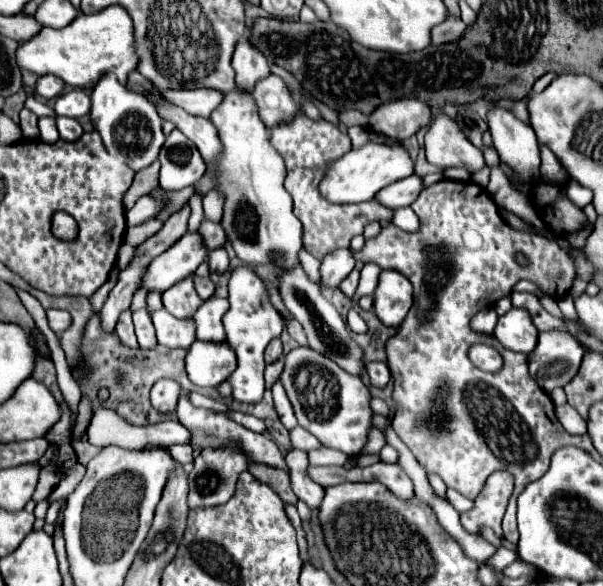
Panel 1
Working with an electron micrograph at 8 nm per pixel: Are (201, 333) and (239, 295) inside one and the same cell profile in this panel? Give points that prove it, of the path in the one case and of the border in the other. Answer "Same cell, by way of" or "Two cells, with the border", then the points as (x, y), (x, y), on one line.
Two cells, with the border (226, 340), (226, 330), (223, 324), (223, 318), (224, 315), (227, 313), (227, 310), (229, 310), (230, 308), (228, 298)

